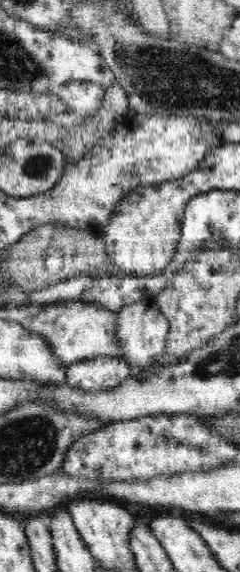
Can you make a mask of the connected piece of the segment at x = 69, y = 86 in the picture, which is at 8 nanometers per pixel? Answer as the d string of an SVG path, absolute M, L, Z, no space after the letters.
M71 81L61 86L56 92L61 101L65 103L67 111L80 112L83 115L87 115L88 118L95 116L105 94L103 85L92 83L89 81Z

